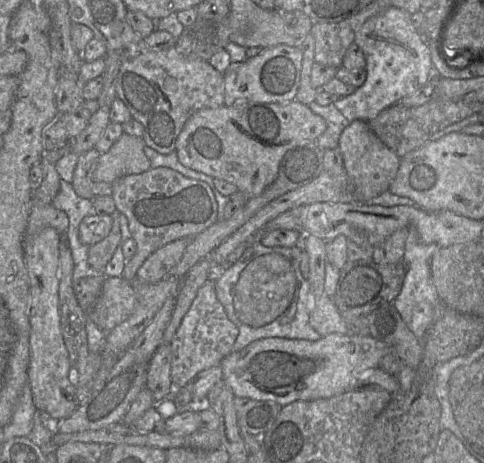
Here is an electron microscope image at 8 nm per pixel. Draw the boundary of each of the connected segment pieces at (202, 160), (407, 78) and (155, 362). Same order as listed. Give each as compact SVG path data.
M295 99L287 103L240 101L233 106L202 109L185 123L176 141L178 160L185 167L202 172L212 178L234 184L248 199L260 195L278 175L284 155L292 148L315 141L326 130L324 118L310 110L308 105Z
M390 7L383 13L368 19L356 32L354 43L362 49L366 59L366 80L354 93L341 97L333 103L350 122L374 119L384 109L398 103L402 98L414 94L436 74L432 62L430 42L423 38L413 27L411 16L412 14L403 9Z
M162 343L148 364L145 384L152 392L154 403L165 399L171 391L171 362L170 343Z

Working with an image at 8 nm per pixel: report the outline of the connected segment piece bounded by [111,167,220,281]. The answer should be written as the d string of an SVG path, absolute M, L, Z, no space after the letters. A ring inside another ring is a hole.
M167 167L150 168L141 174L127 175L117 179L112 185L111 196L116 210L126 216L129 231L137 245L135 254L125 263L122 277L127 281L137 276L137 271L143 262L160 247L177 239L192 238L220 220L217 201L211 188L202 181L187 178Z

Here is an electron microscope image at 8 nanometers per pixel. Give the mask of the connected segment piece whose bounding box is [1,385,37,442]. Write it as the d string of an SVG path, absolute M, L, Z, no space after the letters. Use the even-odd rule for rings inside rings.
M26 385L19 396L10 422L1 432L1 441L28 436L33 429L36 409L31 387Z

